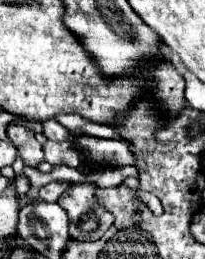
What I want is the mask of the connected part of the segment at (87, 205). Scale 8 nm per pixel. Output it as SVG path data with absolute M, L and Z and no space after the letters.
M92 182L72 184L58 200L68 212L70 236L76 240L98 240L112 226L114 216L96 198L98 186Z

